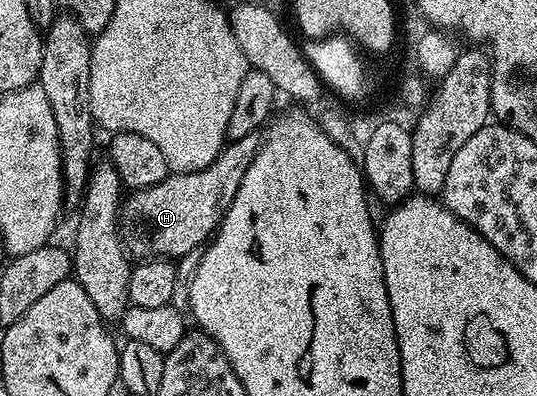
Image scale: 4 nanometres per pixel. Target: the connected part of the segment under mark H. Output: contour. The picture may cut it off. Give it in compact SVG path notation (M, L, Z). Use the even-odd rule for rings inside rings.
M258 133L240 137L227 142L215 162L204 169L187 175L169 174L164 181L160 181L156 185L139 191L130 191L120 208L120 230L127 252L138 261L148 259L179 261L186 255L195 254L217 232L218 224L222 222L224 208L236 197L236 189L240 189L240 181L244 177L248 165L252 165L258 148L262 146L263 142L263 136Z

